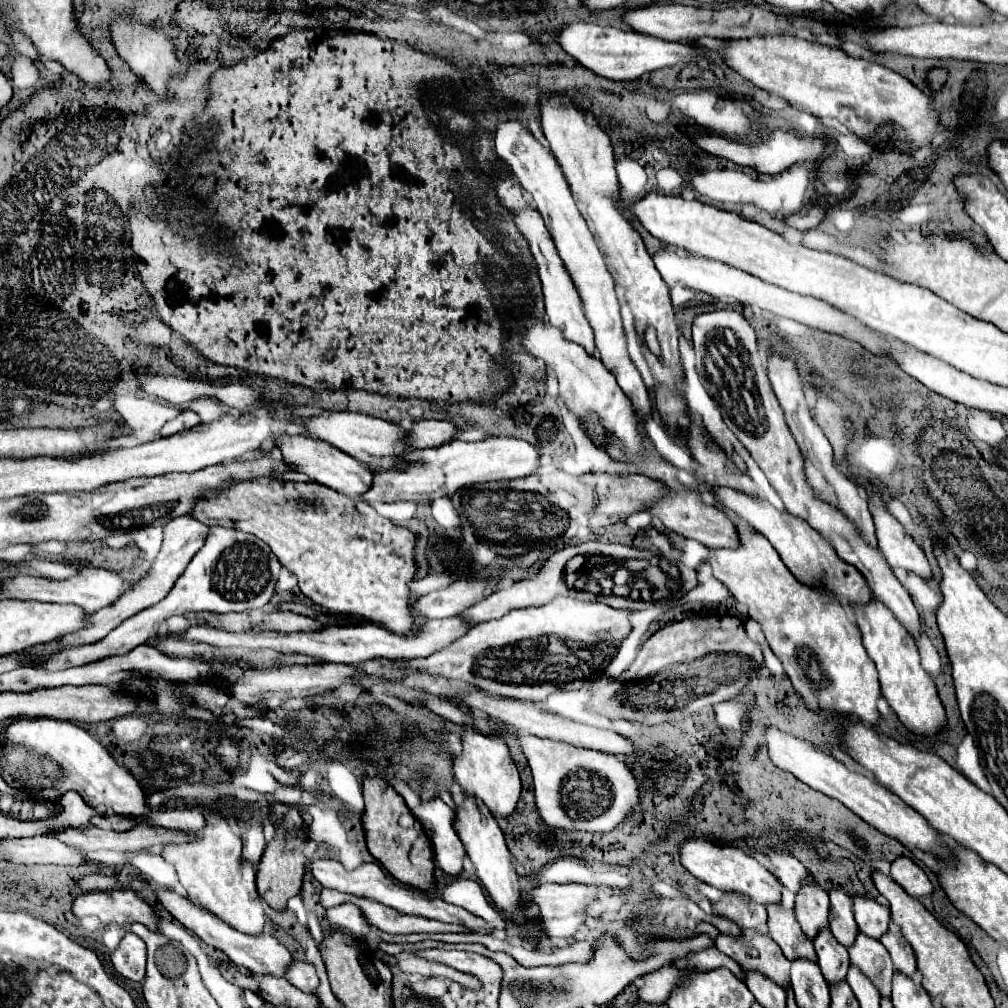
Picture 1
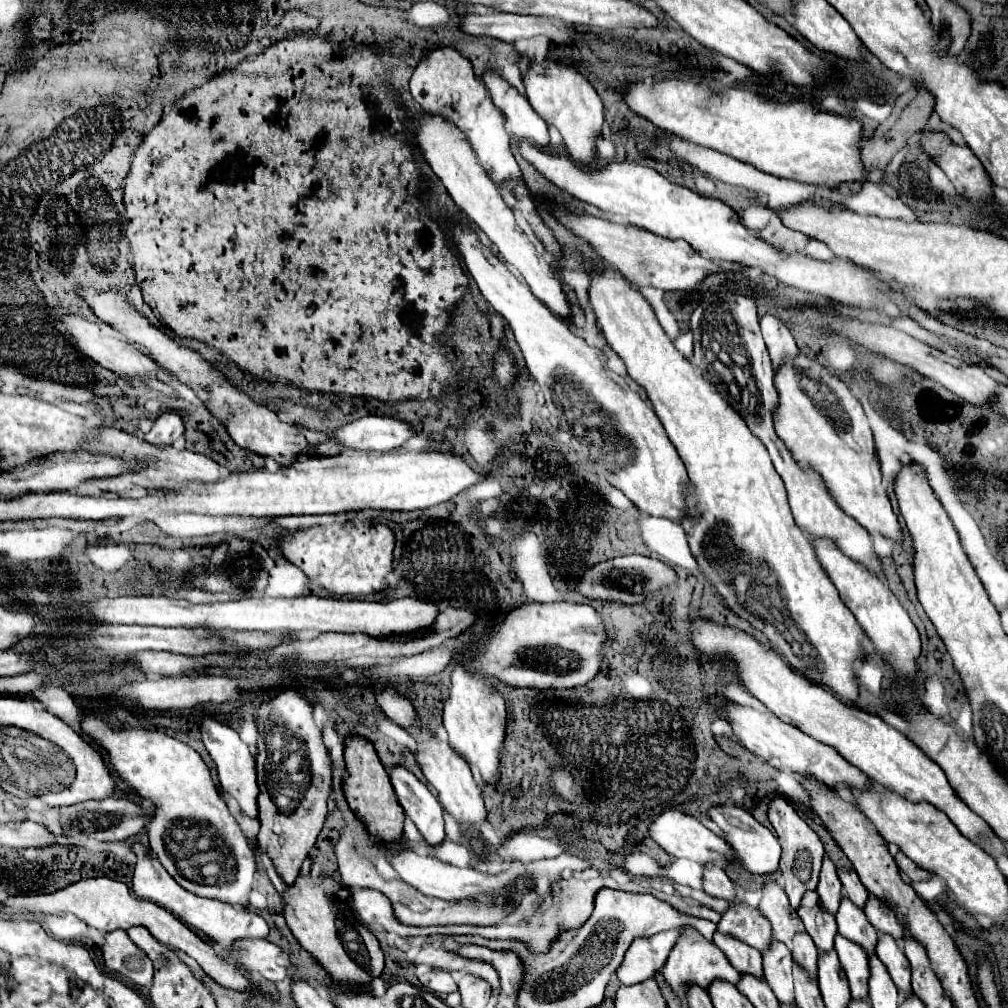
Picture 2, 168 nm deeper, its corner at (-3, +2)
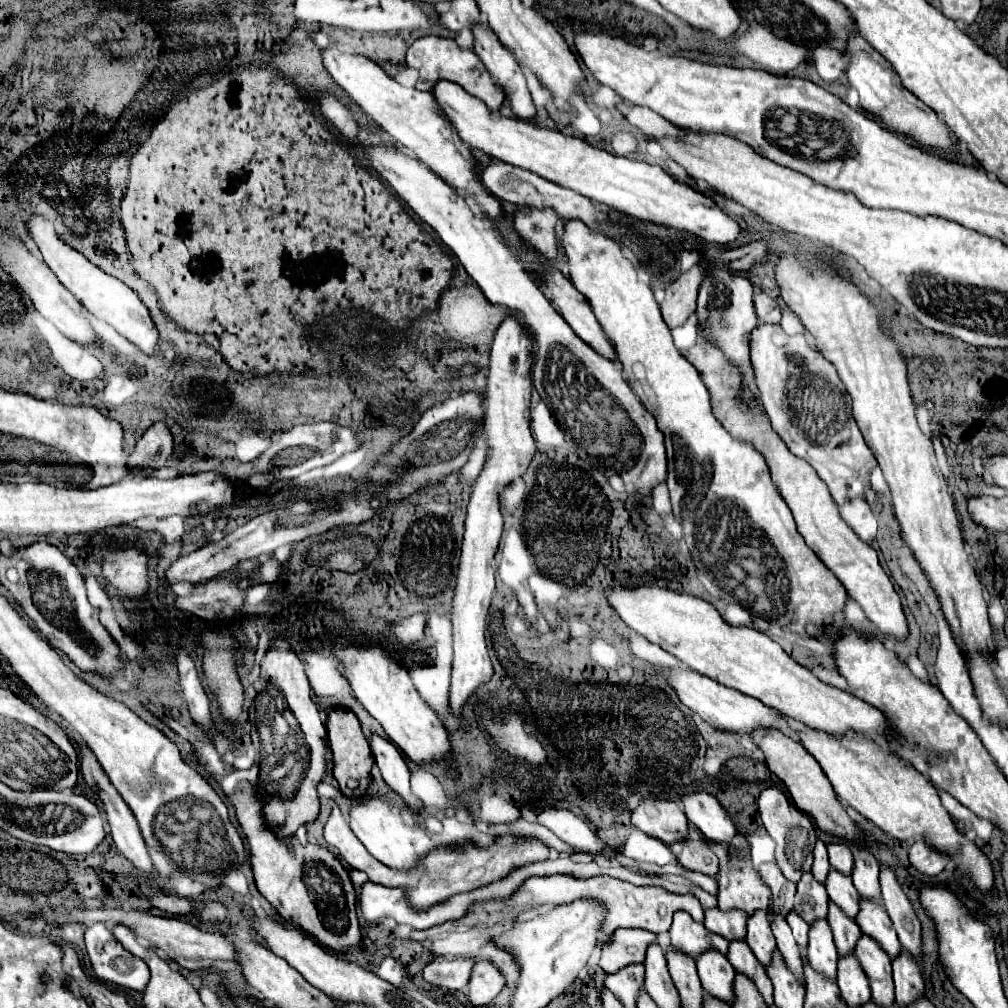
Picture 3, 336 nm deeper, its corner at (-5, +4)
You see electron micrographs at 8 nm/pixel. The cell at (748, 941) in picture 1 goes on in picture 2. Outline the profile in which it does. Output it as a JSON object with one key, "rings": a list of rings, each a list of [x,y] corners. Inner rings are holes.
{"rings":[[[745,902],[731,904],[727,914],[723,914],[717,930],[725,936],[737,938],[751,948],[765,952],[771,946],[771,924],[757,910],[749,910]]]}

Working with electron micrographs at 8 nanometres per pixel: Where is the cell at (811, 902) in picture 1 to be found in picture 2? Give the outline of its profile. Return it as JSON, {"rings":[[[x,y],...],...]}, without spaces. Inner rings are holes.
{"rings":[[[775,798],[769,806],[769,820],[777,832],[777,838],[783,846],[783,858],[781,858],[781,874],[783,874],[783,884],[785,892],[789,896],[789,902],[793,910],[799,910],[803,894],[809,890],[817,890],[819,884],[819,870],[823,862],[825,848],[819,840],[819,836],[809,828],[809,824],[795,812],[789,800],[785,798]]]}

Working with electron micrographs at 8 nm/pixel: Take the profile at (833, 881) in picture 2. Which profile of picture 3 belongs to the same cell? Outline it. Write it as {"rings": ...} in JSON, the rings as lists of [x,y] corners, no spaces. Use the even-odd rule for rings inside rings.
{"rings":[[[821,840],[815,842],[815,848],[813,848],[813,868],[811,868],[811,874],[823,884],[825,882],[825,876],[829,872],[829,858],[827,858],[827,848]]]}

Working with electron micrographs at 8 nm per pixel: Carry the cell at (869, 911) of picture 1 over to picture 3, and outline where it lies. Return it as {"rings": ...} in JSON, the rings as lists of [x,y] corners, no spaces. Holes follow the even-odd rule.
{"rings":[[[835,842],[835,844],[827,844],[827,850],[829,850],[831,866],[849,876],[849,872],[853,870],[853,854],[851,854],[849,846],[841,844],[841,842]]]}

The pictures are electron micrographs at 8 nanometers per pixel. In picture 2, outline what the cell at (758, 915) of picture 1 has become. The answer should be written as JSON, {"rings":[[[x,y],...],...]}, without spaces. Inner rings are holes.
{"rings":[[[705,866],[705,892],[713,898],[723,898],[727,902],[739,902],[737,892],[729,876],[719,866]]]}

